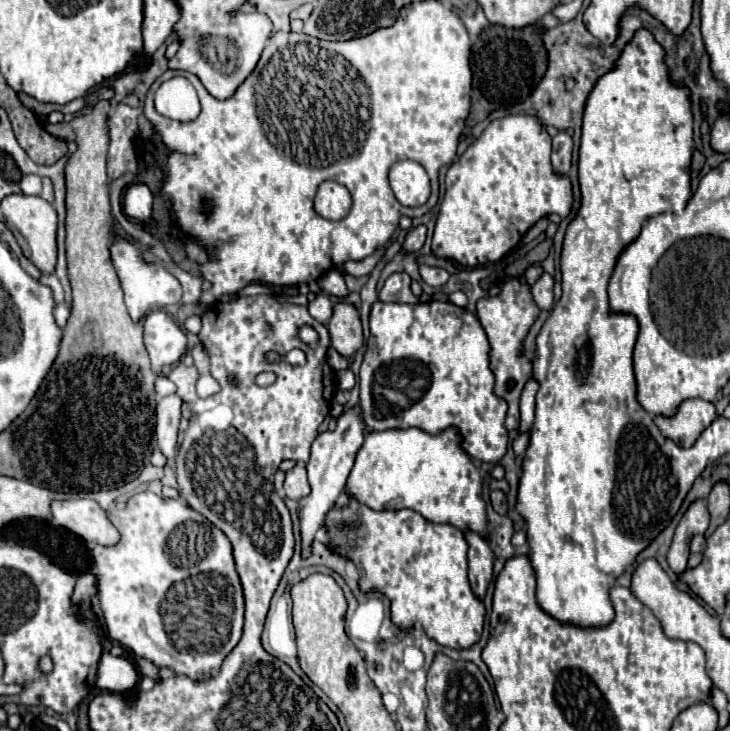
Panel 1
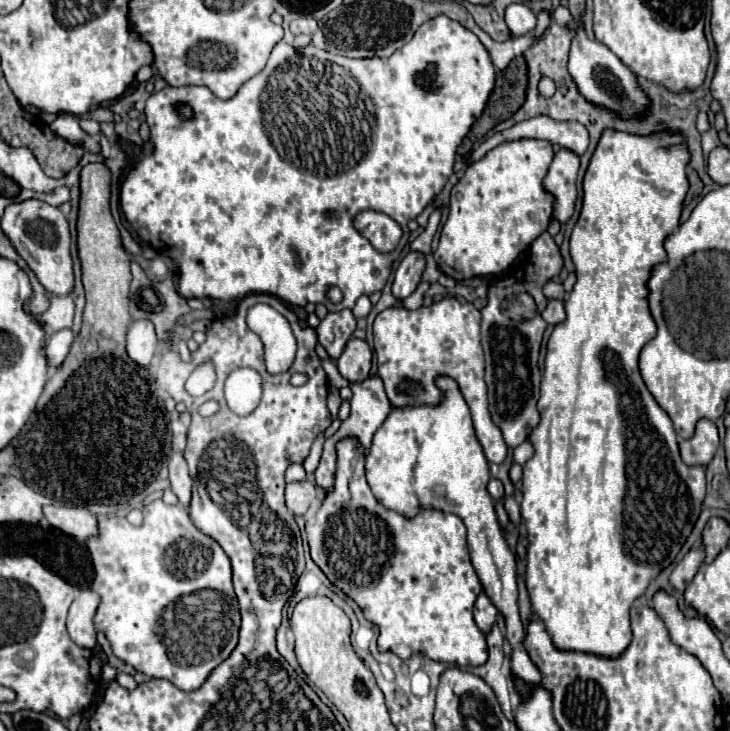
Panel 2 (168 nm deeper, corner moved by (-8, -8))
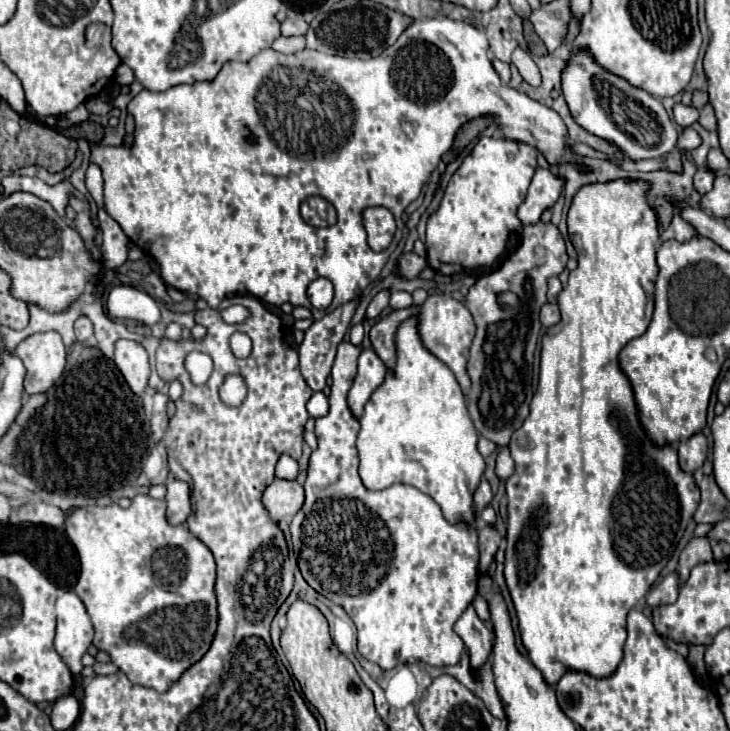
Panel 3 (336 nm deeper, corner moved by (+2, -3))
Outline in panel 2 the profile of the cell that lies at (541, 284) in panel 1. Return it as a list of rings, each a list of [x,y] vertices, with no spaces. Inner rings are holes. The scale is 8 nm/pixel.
[[[548,300],[548,306],[544,308],[542,318],[548,324],[560,324],[566,318],[566,314],[564,314],[564,302],[562,300]]]

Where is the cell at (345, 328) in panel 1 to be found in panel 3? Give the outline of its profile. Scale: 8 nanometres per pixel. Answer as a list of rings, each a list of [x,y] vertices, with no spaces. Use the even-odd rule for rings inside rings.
[[[340,343],[338,345],[338,353],[336,353],[336,361],[334,361],[334,367],[332,367],[332,391],[330,391],[330,413],[324,415],[324,417],[318,417],[316,419],[316,439],[318,439],[318,447],[312,451],[310,459],[308,459],[308,475],[306,475],[306,481],[304,481],[304,491],[306,491],[306,503],[304,507],[294,515],[292,523],[290,523],[290,533],[292,533],[292,545],[294,545],[294,553],[296,553],[296,559],[298,559],[298,567],[302,571],[302,577],[306,579],[306,583],[320,595],[324,595],[328,601],[340,605],[348,615],[350,619],[354,621],[356,629],[358,629],[358,651],[364,659],[380,665],[382,669],[394,669],[396,665],[402,665],[402,663],[408,663],[410,659],[416,659],[416,661],[422,661],[426,665],[432,665],[432,667],[446,667],[446,665],[456,665],[462,651],[464,651],[464,645],[462,645],[462,639],[454,633],[454,623],[458,621],[458,617],[466,611],[466,607],[472,603],[472,599],[476,597],[478,593],[478,533],[476,533],[476,527],[472,523],[466,523],[466,521],[456,521],[456,523],[450,523],[444,519],[440,507],[436,505],[436,501],[418,491],[416,487],[412,485],[392,485],[388,489],[382,489],[382,491],[370,491],[362,485],[360,481],[360,475],[358,475],[358,451],[356,451],[356,435],[358,435],[358,419],[354,417],[354,413],[350,411],[348,403],[346,403],[346,395],[350,391],[350,385],[356,377],[356,361],[358,361],[358,355],[360,355],[360,349],[354,347],[352,343]]]

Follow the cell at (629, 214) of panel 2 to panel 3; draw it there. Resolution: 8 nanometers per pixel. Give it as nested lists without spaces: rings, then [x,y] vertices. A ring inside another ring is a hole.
[[[612,181],[612,183],[596,183],[582,187],[568,211],[568,233],[570,241],[578,251],[578,269],[570,271],[568,285],[558,295],[558,307],[562,311],[562,321],[546,331],[540,342],[540,372],[538,389],[530,403],[530,415],[526,417],[524,425],[512,435],[510,441],[510,455],[516,463],[514,475],[506,481],[508,493],[508,547],[506,547],[506,561],[504,561],[504,577],[506,587],[510,591],[518,629],[522,637],[522,645],[528,651],[530,663],[542,673],[544,681],[554,687],[562,673],[566,671],[580,671],[590,673],[592,677],[610,677],[614,669],[618,669],[622,661],[622,649],[626,641],[626,615],[628,611],[650,591],[652,583],[658,579],[660,571],[670,561],[680,537],[690,523],[694,509],[700,501],[700,491],[690,473],[684,473],[678,467],[678,455],[672,447],[656,447],[640,427],[638,409],[634,401],[634,393],[630,387],[628,377],[620,369],[618,353],[620,349],[640,337],[652,319],[654,309],[654,281],[658,275],[656,267],[656,251],[654,243],[658,241],[658,221],[654,209],[646,203],[648,185],[642,181]]]

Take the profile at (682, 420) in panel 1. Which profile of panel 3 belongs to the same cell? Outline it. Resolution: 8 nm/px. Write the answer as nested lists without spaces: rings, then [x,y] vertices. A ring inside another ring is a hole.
[[[696,433],[690,439],[678,443],[680,469],[686,473],[694,473],[696,469],[700,469],[706,459],[706,451],[708,451],[708,443],[702,433]]]

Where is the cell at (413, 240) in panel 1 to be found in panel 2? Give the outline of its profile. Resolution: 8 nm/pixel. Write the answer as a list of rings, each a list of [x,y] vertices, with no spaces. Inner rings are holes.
[[[408,252],[404,256],[404,260],[400,262],[394,274],[394,284],[392,284],[392,294],[398,300],[404,300],[416,290],[420,276],[424,272],[424,266],[426,266],[426,256],[422,252]]]

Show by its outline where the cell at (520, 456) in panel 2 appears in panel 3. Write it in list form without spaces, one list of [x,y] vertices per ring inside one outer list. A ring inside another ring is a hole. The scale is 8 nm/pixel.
[[[502,447],[500,453],[498,453],[498,459],[496,459],[496,477],[504,481],[504,479],[510,477],[512,473],[514,473],[514,461],[512,461],[512,457],[510,457],[508,447]]]

